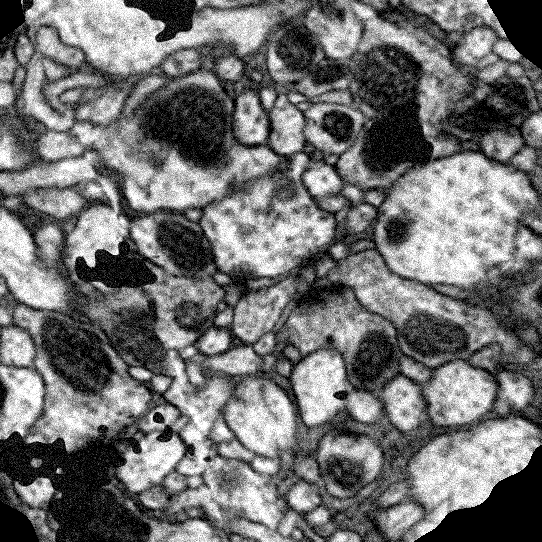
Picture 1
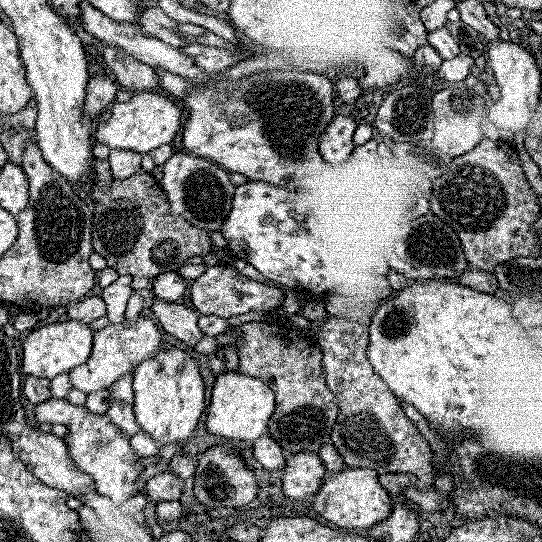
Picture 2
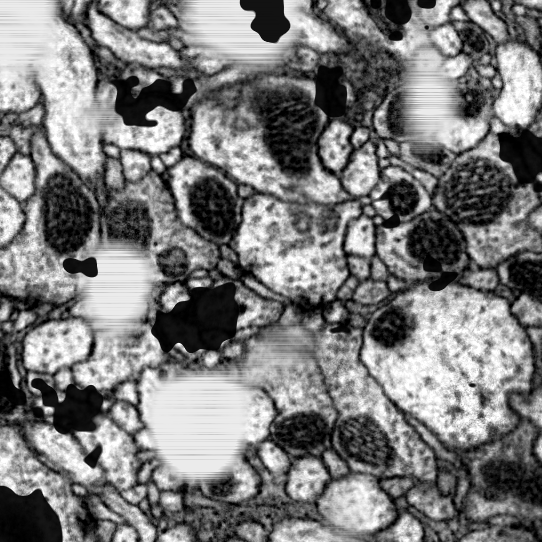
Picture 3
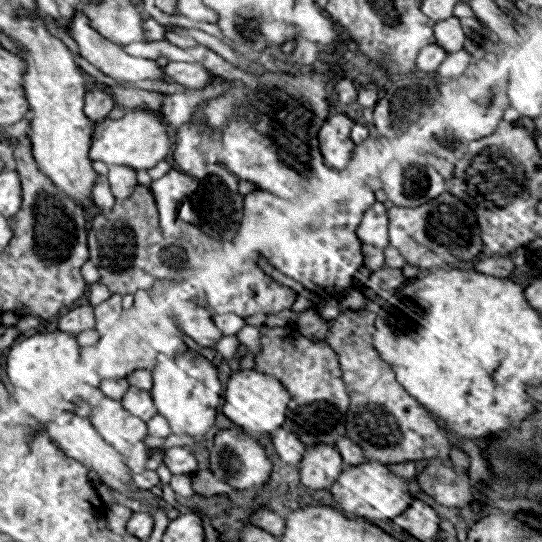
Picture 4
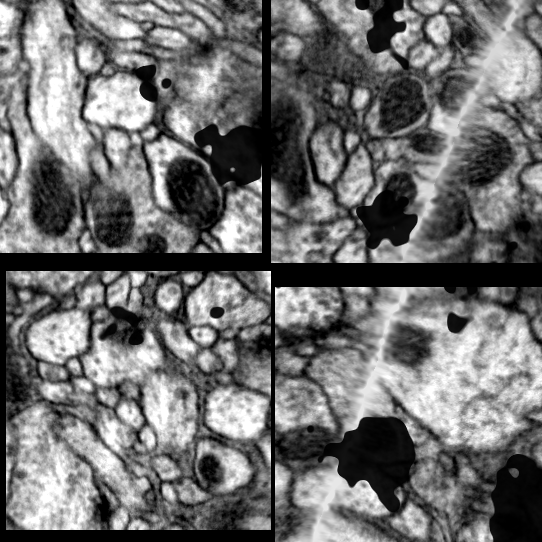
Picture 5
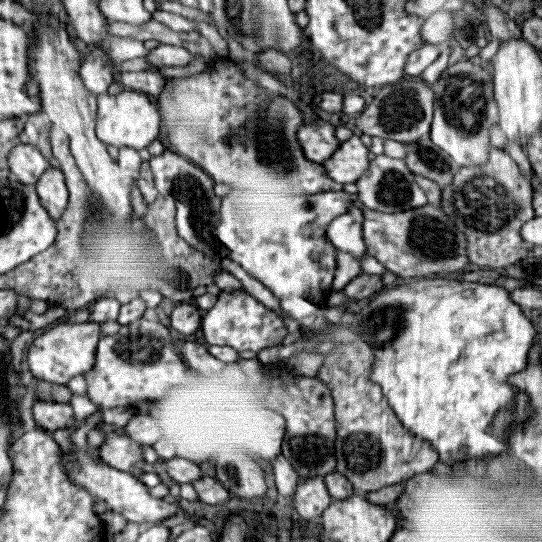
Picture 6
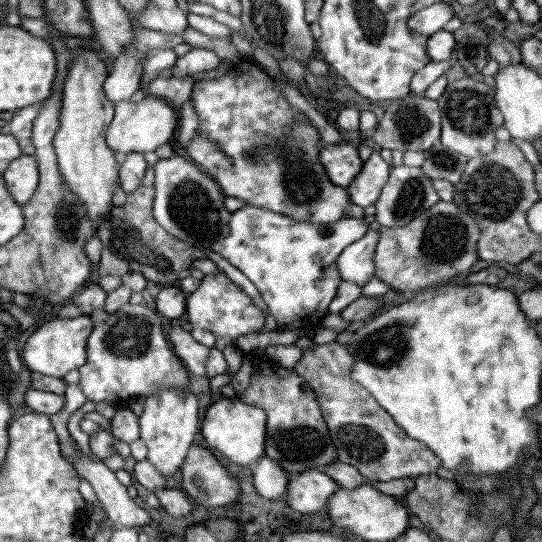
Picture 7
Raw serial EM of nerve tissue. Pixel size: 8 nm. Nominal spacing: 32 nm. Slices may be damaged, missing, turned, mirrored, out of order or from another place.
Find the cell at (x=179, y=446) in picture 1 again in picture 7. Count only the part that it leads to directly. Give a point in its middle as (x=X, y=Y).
(x=56, y=348)

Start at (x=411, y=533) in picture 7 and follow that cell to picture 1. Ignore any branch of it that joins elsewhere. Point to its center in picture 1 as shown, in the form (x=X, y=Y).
(x=516, y=393)

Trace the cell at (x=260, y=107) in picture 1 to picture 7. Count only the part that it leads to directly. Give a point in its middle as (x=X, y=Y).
(x=341, y=159)

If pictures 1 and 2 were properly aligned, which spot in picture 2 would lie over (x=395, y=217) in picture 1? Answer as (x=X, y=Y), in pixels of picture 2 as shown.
(x=402, y=309)

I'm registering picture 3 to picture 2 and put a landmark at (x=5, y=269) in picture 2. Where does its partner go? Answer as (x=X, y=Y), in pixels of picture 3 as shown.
(x=9, y=260)

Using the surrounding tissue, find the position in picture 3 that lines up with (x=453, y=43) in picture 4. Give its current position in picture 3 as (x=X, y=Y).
(x=452, y=49)

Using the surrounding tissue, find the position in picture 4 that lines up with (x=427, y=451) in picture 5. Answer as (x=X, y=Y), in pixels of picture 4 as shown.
(x=435, y=444)

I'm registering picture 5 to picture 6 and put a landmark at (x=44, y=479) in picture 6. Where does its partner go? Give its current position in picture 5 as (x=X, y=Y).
(x=51, y=445)

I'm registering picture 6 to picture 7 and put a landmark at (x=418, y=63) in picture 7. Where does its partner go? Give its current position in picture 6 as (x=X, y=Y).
(x=416, y=45)

